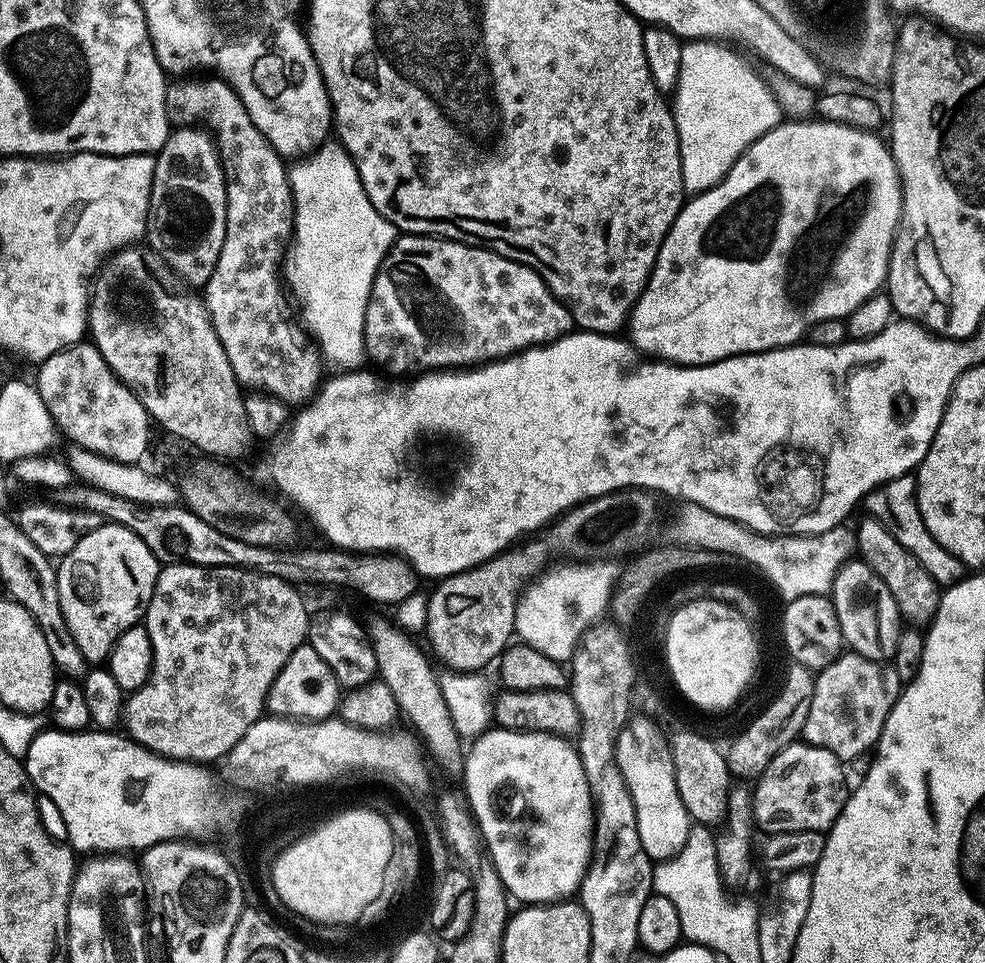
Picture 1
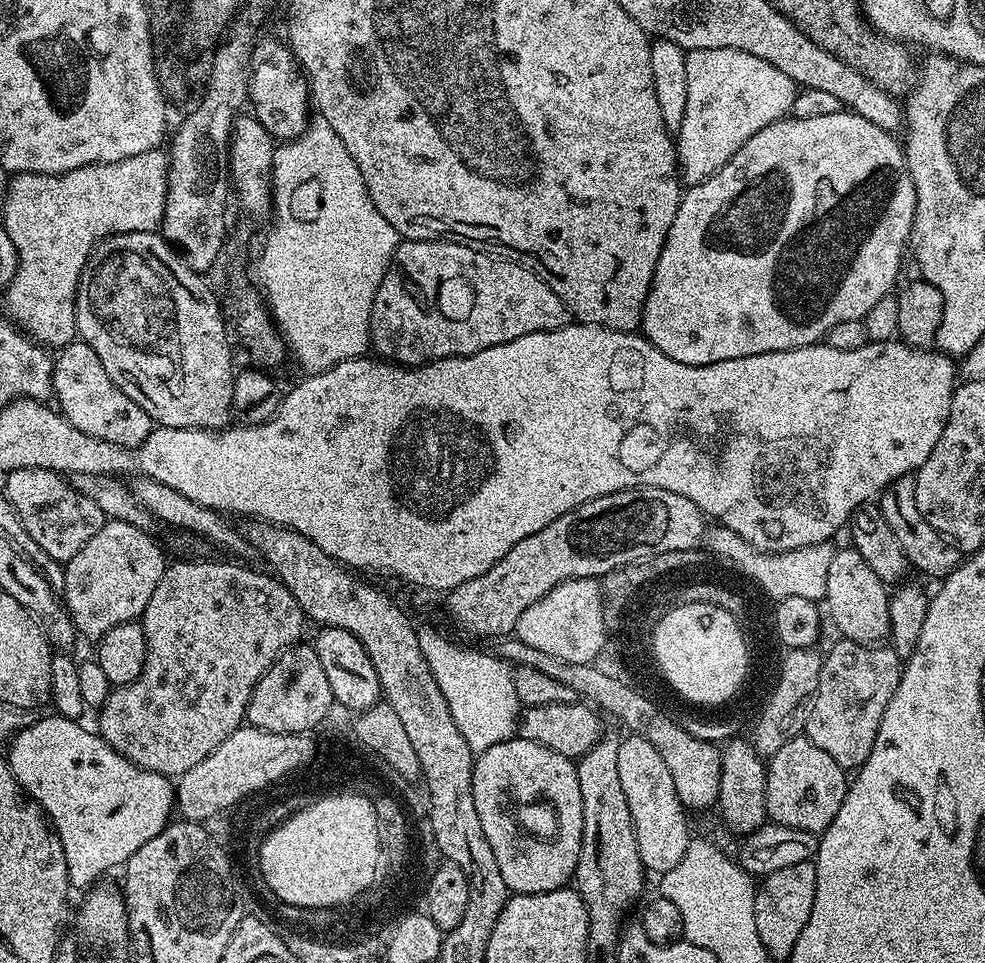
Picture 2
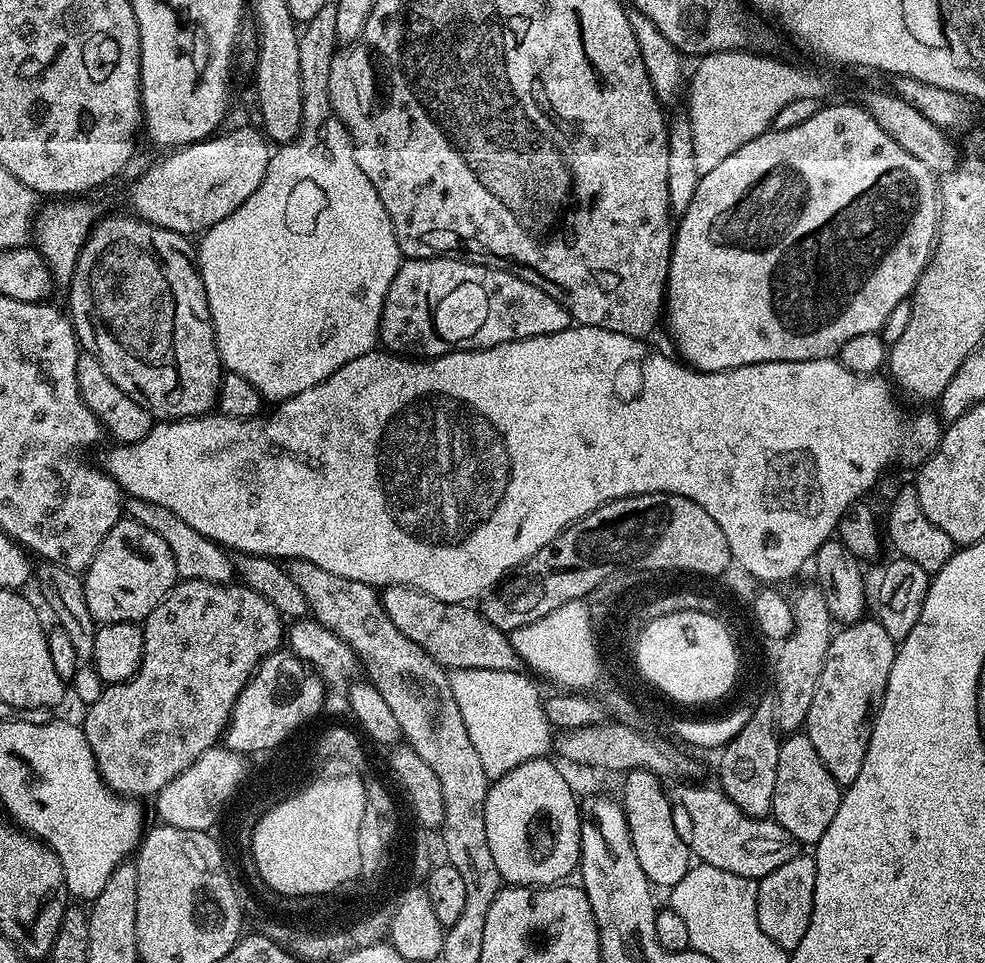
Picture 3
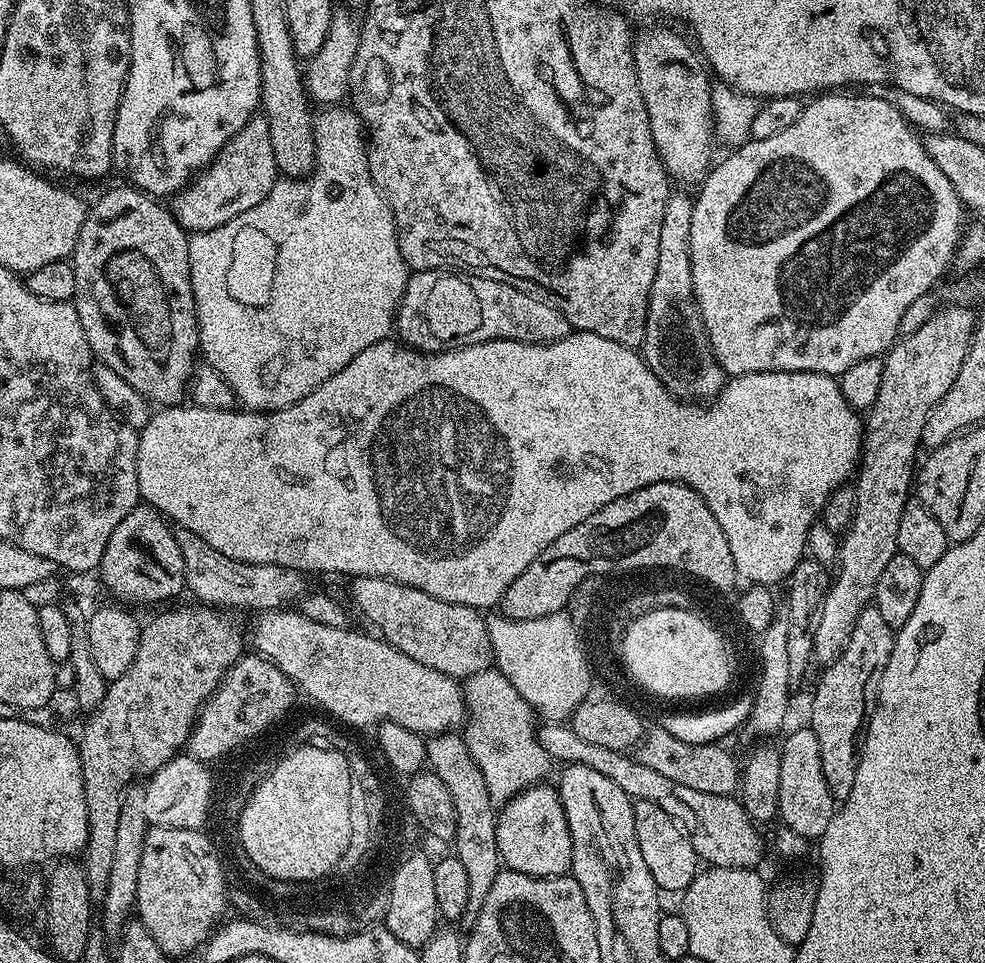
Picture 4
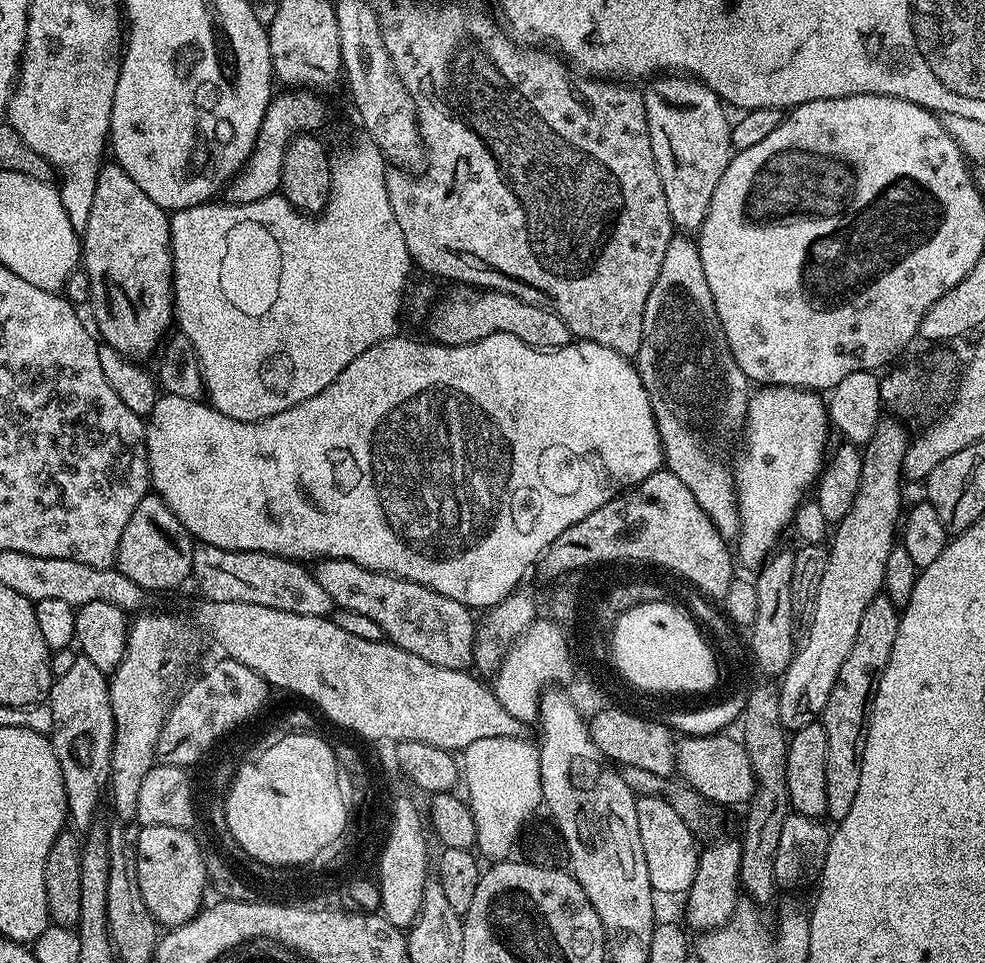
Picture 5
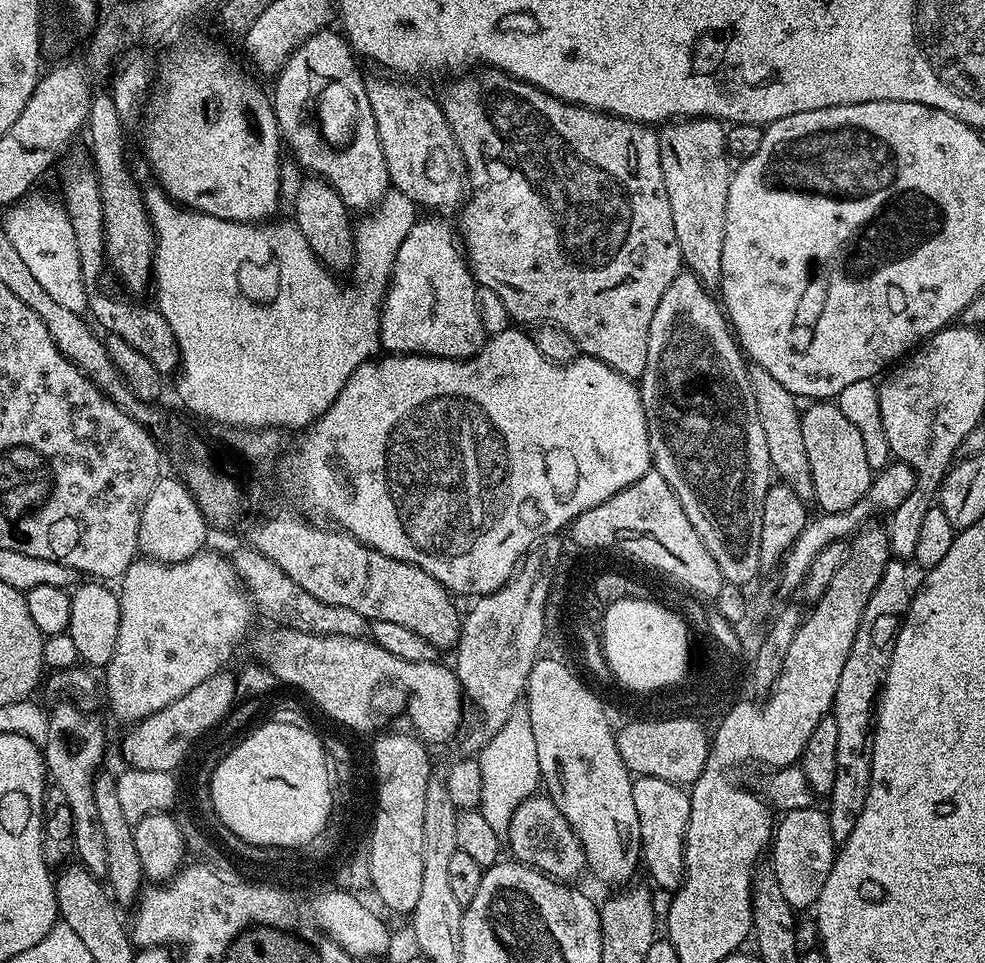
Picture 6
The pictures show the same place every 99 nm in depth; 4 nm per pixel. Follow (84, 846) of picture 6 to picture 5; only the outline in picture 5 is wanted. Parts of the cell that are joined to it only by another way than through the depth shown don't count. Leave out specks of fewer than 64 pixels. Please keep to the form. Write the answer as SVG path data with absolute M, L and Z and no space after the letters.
M77 655L70 671L53 679L46 697L54 718L50 739L66 786L68 820L76 830L93 827L95 820L92 819L96 816L100 795L103 792L105 795L108 784L112 741L116 739L116 719L112 713L108 681L109 677L98 670L90 658Z

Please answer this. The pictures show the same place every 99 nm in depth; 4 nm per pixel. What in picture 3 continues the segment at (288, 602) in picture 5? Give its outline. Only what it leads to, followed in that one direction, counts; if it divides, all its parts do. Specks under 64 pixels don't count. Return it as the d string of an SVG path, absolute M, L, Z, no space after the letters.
M129 499L126 504L127 519L137 520L146 530L154 530L166 546L170 546L170 554L174 554L174 566L180 580L205 580L215 584L226 584L234 576L234 560L215 540L206 538L194 530L174 514L174 510L166 510L166 506L158 506L158 502Z

